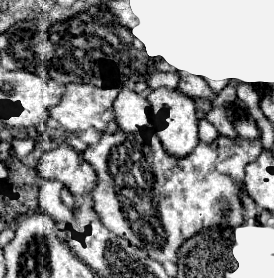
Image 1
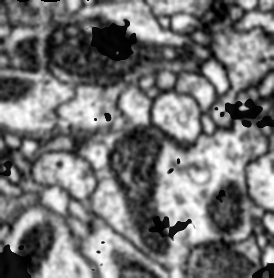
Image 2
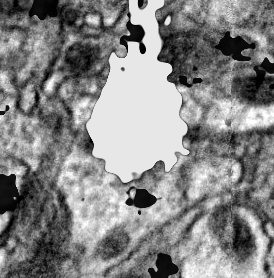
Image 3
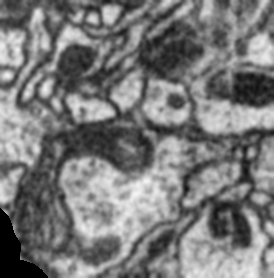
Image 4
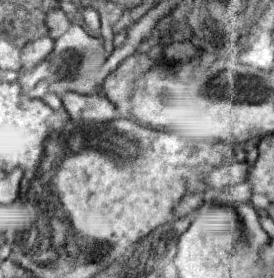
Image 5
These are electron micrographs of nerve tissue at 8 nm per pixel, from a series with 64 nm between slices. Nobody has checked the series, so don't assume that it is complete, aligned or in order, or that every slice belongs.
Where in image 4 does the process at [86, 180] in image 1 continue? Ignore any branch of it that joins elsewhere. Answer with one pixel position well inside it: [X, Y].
[206, 183]

